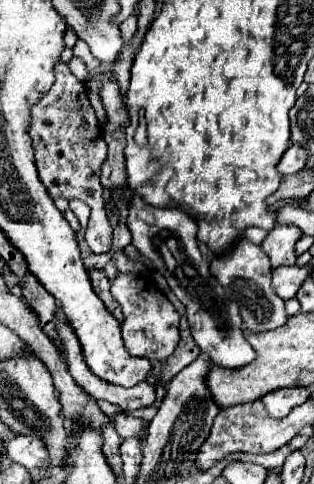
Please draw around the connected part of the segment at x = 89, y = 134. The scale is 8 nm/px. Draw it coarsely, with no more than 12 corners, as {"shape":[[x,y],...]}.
{"shape":[[62,61],[30,135],[52,199],[92,209],[86,243],[110,253],[106,159],[86,85]]}

